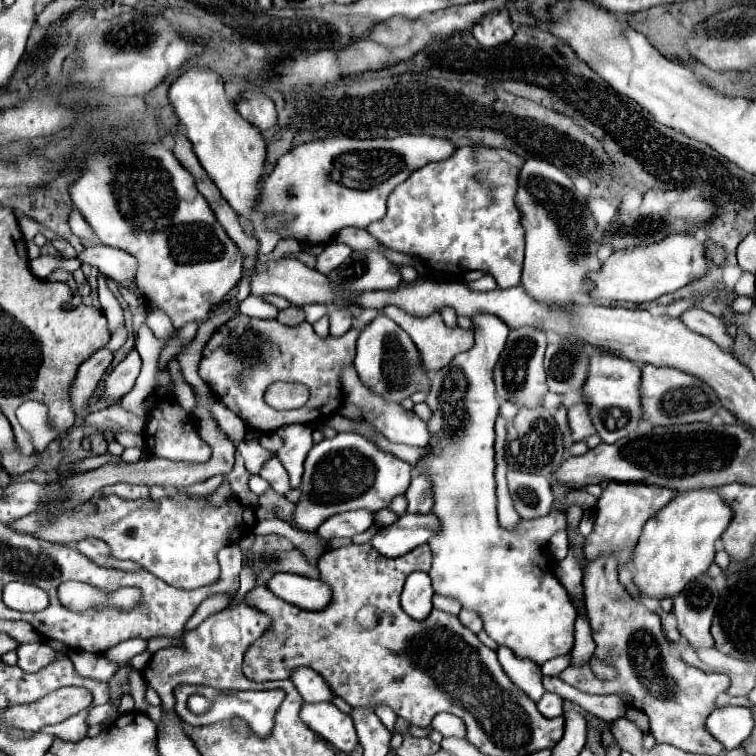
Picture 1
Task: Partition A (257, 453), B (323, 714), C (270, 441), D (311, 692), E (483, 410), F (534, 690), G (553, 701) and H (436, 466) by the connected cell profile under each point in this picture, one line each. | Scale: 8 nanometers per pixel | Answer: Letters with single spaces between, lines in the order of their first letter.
A
B
C
D
E H
F
G

